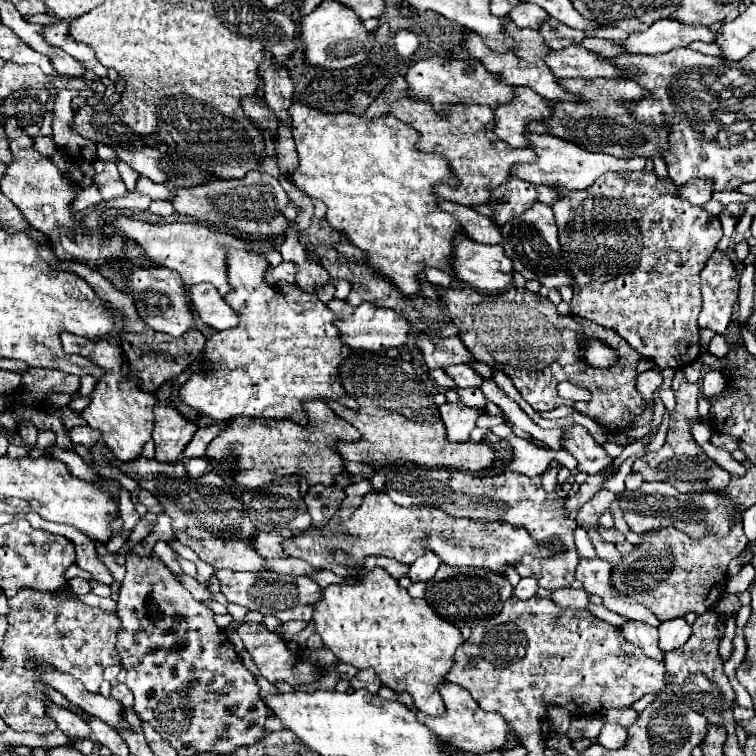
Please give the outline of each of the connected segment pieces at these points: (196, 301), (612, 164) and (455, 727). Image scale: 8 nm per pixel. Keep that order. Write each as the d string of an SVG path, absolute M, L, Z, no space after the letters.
M198 283L188 289L190 303L194 305L194 313L198 317L214 327L216 331L222 329L234 329L240 321L238 313L224 301L224 297L218 293L218 289L210 283Z
M528 133L530 143L534 153L538 153L538 161L534 165L518 165L518 169L514 169L514 177L524 179L528 183L534 185L546 185L552 189L568 189L568 191L576 191L576 189L586 189L590 187L600 175L608 173L608 171L638 171L644 169L646 159L642 157L632 157L632 159L616 159L612 155L606 153L592 153L586 151L582 147L578 147L576 143L564 141L560 137L552 137L552 135L532 135Z
M446 683L440 689L440 695L446 703L446 713L442 717L426 717L426 725L434 729L434 733L442 733L442 737L454 737L454 745L462 751L472 751L472 753L490 753L490 751L502 751L508 735L512 735L512 729L498 717L496 713L486 713L480 709L480 705L466 693L460 685Z

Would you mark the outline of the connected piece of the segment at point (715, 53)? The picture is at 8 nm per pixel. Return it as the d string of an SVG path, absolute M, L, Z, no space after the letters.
M694 43L690 45L694 51L702 53L702 55L712 55L712 57L722 57L722 51L718 49L718 45L714 43Z

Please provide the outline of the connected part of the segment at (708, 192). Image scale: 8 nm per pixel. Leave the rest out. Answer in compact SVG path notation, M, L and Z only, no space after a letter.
M690 179L682 189L682 197L686 197L692 205L704 205L712 199L712 181L710 179Z

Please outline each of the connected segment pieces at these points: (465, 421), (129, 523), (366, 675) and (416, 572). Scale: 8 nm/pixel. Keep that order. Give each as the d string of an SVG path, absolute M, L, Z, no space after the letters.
M444 403L440 405L440 413L446 423L450 441L468 441L484 409L472 409L472 407L466 407L464 403Z
M120 489L120 517L124 521L126 529L134 529L140 521L140 515L134 509L134 503L130 501L130 493L126 489Z
M372 669L358 671L356 677L350 681L350 685L352 685L352 689L364 687L364 689L368 689L370 693L378 693L378 689L380 689L380 681L378 681L378 677L376 677L376 673L374 673Z
M426 553L424 557L420 557L412 567L410 567L410 573L408 573L408 577L414 581L414 583L418 583L418 581L430 581L432 577L434 577L434 573L438 571L438 567L440 567L440 561L438 561L438 557L434 557L434 553Z

